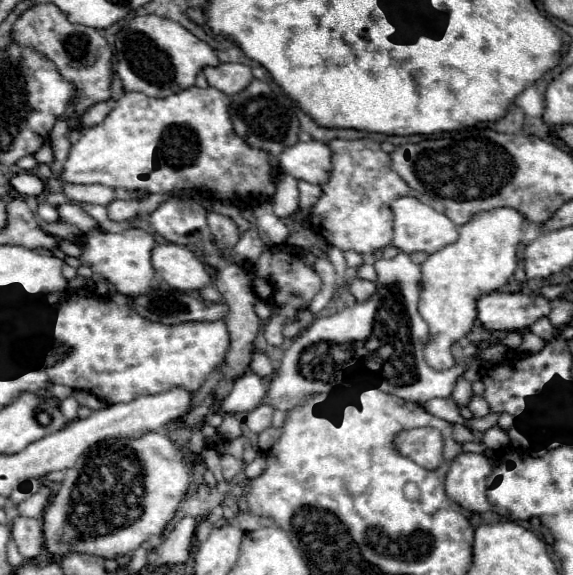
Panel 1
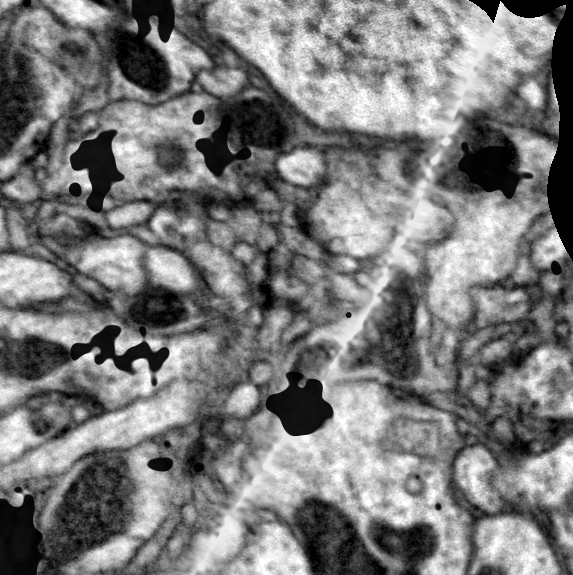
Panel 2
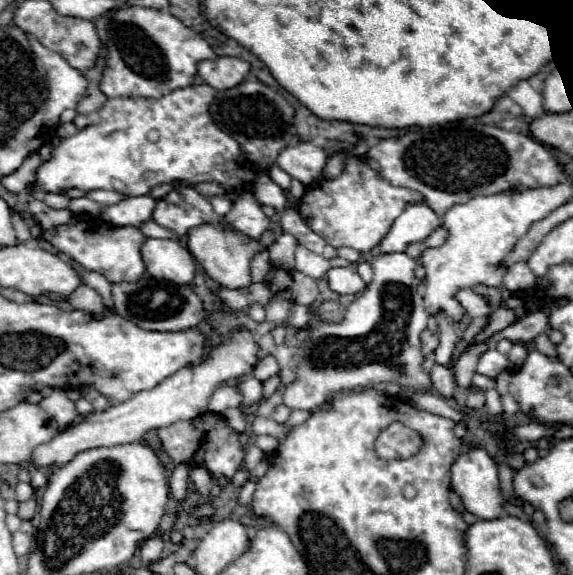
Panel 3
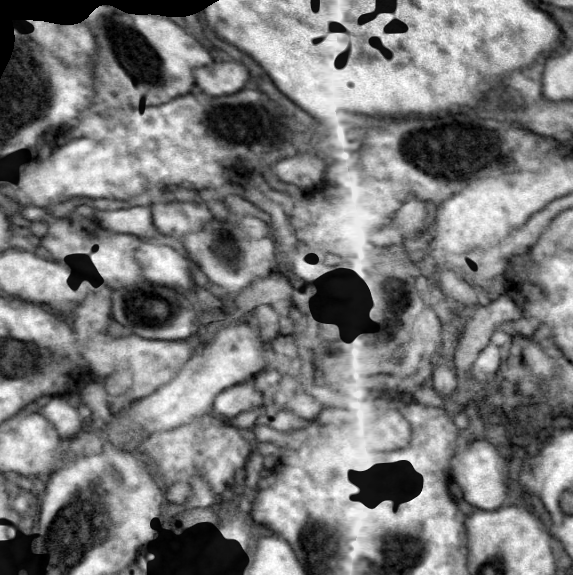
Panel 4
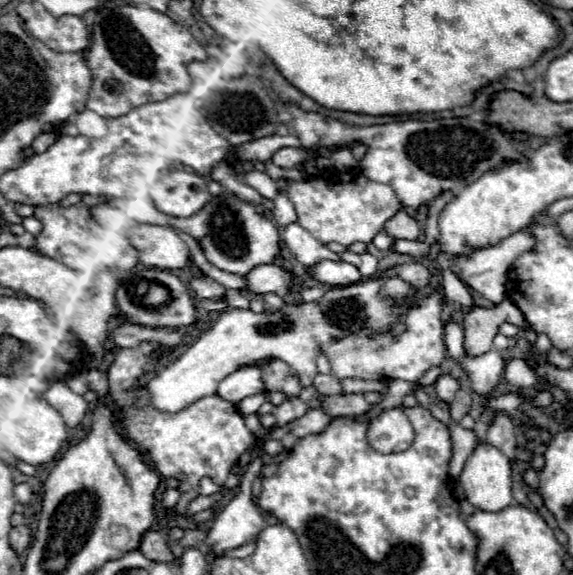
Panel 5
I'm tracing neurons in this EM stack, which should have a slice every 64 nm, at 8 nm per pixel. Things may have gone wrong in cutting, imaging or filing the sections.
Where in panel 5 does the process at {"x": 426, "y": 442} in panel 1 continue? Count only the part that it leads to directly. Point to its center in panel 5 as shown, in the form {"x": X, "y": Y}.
{"x": 392, "y": 432}

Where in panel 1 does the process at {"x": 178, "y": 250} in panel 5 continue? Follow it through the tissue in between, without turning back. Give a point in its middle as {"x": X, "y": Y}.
{"x": 178, "y": 266}

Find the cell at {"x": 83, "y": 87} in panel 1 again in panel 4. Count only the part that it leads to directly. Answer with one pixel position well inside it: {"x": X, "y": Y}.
{"x": 72, "y": 42}

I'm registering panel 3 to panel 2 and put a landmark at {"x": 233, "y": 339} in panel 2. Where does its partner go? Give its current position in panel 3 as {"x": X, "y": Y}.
{"x": 236, "y": 333}

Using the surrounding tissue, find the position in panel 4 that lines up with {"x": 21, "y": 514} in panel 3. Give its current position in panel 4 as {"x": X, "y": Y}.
{"x": 21, "y": 522}

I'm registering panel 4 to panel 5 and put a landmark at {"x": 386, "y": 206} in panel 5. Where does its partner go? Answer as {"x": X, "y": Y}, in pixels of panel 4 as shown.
{"x": 381, "y": 203}

